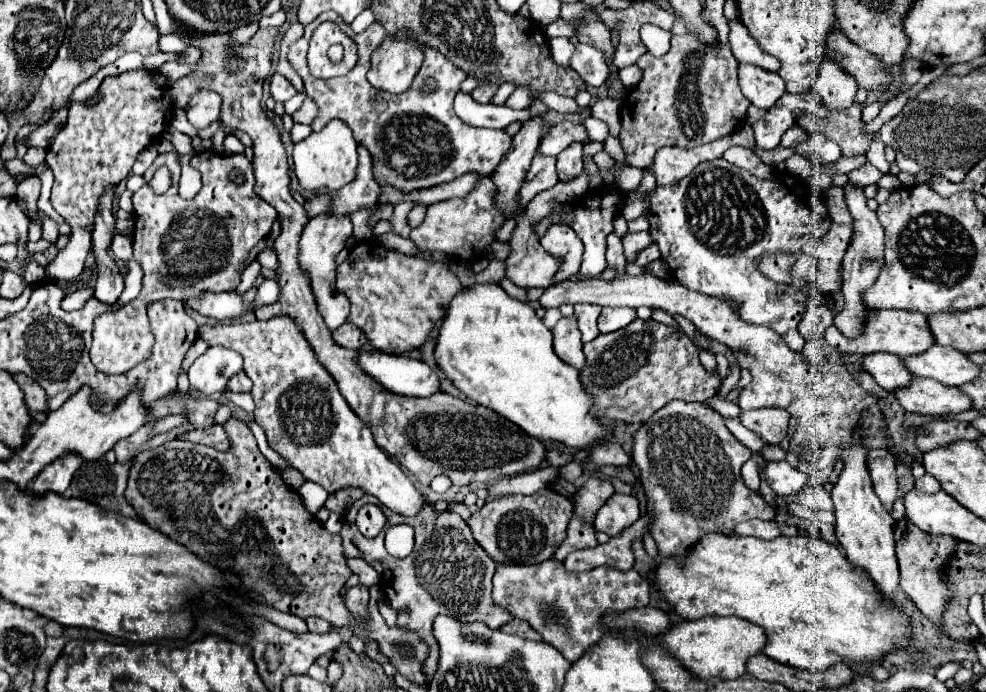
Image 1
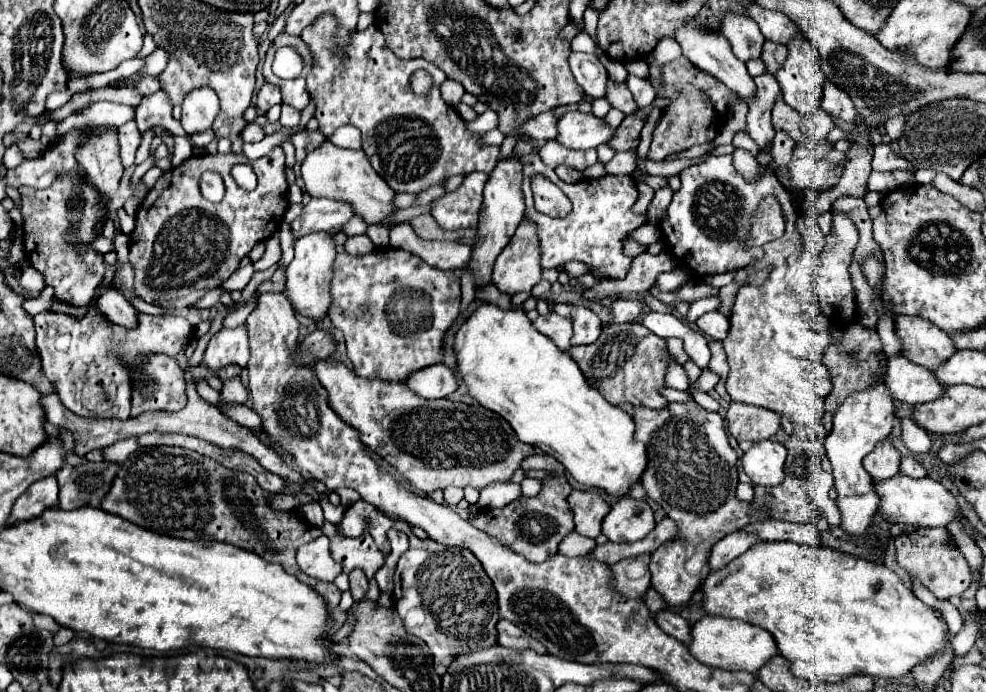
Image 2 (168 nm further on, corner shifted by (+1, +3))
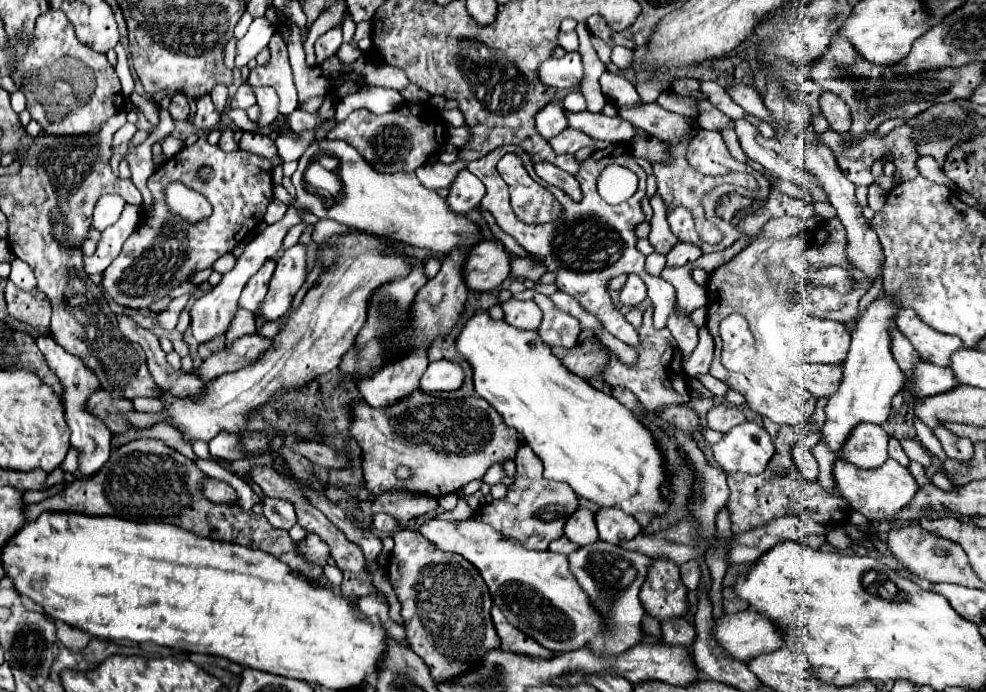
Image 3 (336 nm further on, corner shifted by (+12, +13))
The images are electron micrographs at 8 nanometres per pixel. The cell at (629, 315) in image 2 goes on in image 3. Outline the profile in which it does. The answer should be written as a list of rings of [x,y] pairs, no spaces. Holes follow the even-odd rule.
[[[629,275],[627,283],[619,289],[619,303],[625,305],[625,307],[635,307],[645,297],[647,297],[647,291],[645,291],[643,281],[637,279],[637,275]]]

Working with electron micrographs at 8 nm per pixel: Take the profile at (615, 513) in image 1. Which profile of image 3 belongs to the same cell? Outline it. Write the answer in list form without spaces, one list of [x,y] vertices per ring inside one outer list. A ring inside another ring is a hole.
[[[601,507],[595,515],[595,523],[599,529],[599,539],[615,545],[625,539],[633,539],[641,531],[637,519],[617,507]]]

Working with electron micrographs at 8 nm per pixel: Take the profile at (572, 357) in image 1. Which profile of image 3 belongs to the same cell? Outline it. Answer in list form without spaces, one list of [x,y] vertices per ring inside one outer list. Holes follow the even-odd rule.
[[[511,297],[503,303],[505,321],[517,329],[539,329],[543,313],[535,301],[519,301]]]

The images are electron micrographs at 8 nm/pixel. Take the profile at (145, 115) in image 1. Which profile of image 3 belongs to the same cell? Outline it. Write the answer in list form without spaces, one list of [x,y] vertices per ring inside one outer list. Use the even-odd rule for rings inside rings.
[[[127,123],[127,125],[123,125],[117,133],[115,133],[115,137],[113,137],[113,147],[119,147],[121,143],[127,143],[131,137],[133,137],[133,133],[137,131],[137,127],[135,125],[131,125],[131,123]]]

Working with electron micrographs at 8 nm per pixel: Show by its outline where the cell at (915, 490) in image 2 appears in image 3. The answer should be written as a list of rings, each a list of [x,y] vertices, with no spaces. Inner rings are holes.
[[[887,459],[877,469],[859,469],[853,463],[847,461],[835,461],[833,475],[837,481],[839,493],[869,521],[889,521],[893,519],[901,509],[905,509],[913,497],[919,493],[919,485],[909,473],[907,467],[899,465],[895,459]]]

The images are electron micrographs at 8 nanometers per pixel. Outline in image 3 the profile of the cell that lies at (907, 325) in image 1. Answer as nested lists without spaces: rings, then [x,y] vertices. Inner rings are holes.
[[[901,309],[897,313],[897,327],[913,343],[915,351],[921,355],[921,361],[933,365],[949,365],[949,355],[963,347],[961,339],[947,333],[937,333],[927,327],[911,309]]]

